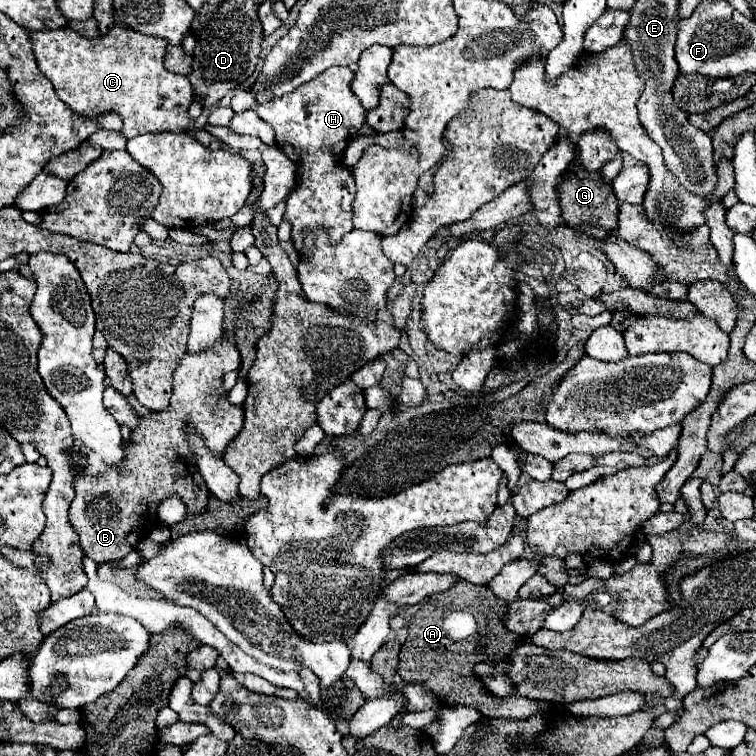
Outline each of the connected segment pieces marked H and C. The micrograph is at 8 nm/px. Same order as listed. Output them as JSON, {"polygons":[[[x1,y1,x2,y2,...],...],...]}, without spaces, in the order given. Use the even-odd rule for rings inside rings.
{"polygons":[[[330,67,292,93,272,99,256,109,258,117,276,131,276,147,280,147,298,169,298,189,288,197,284,215,284,219,292,223,292,245,298,253,302,251,300,231,304,227,310,227,312,231,328,229,334,241,340,241,354,229,354,177,352,171,340,163,342,153,336,153,336,149,344,149,356,131,362,135,374,135,374,131,364,123,366,109,350,87,352,79,354,73,348,67],[274,113,278,113,276,123]],[[122,25,112,27,110,33,108,33,104,39,88,39,88,37,82,37,80,33,72,31,70,27,58,29,58,31,32,31,30,37,32,37,32,43,34,43,34,57,36,57,36,63,38,63,40,71,52,81,52,85,54,85,54,89,56,89,56,95,58,95,70,109,78,111,80,115,98,115,98,113,104,113,104,111,116,111,116,113,122,117,122,121,124,121,122,133,124,133,126,139,132,139,132,137,144,135,144,133,164,133,164,131,182,133,186,127,192,127,192,121,194,121,194,119,188,117,188,107,190,107,190,103,192,103,192,87,190,87,190,81,188,81,184,75,176,75,176,73,172,73,172,71,168,71,168,69,164,67,164,55,162,55,162,53,166,51,164,47,168,45,166,39,152,37,152,35,142,35,142,33,130,31,130,29,122,27]]]}

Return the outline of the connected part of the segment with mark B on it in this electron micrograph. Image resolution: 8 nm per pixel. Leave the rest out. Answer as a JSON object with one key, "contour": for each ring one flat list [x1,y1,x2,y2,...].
{"contour":[[226,333,216,343,216,347,210,347,202,353,188,353,186,351,186,355,182,357,182,363,174,371,174,391,170,397,170,407,166,411,152,411,152,413,140,417,138,427,134,427,130,431,130,439,124,441,124,463,122,463,122,467,106,471,106,475,90,475,86,471,86,463,82,463,82,467,78,467,78,475,74,477,76,497,74,497,72,507,70,507,70,521,76,529,76,533,80,535,80,545,84,549,84,553,90,559,94,559,96,563,118,561,124,555,128,555,130,551,134,551,134,547,146,535,146,531,152,531,152,527,156,527,160,523,156,509,172,493,178,493,184,499,184,503,188,507,188,515,196,515,200,511,206,511,206,501,210,497,210,491,208,491,204,479,200,477,200,473,196,469,194,455,190,453,190,447,186,443,184,423,186,421,192,423,194,429,204,437,206,447,210,447,218,457,222,457,224,447,238,435,238,431,244,425,242,407,232,405,228,401,228,393,222,389,224,375,240,369,240,363,242,363,240,349,234,343,230,343]]}

